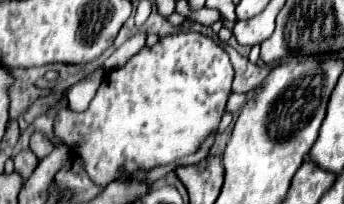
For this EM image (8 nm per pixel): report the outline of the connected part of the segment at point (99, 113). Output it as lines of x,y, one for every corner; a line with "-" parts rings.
178,32
158,40
152,48
142,48
134,54
122,68
110,70
90,102
86,112
72,112
68,108
60,110
56,116
56,138
66,142
74,154
84,158
84,166
92,180
100,186
110,184
118,176
118,168
154,168
172,164
178,158
196,154
204,140
218,130
232,86
232,64
222,46
200,32

